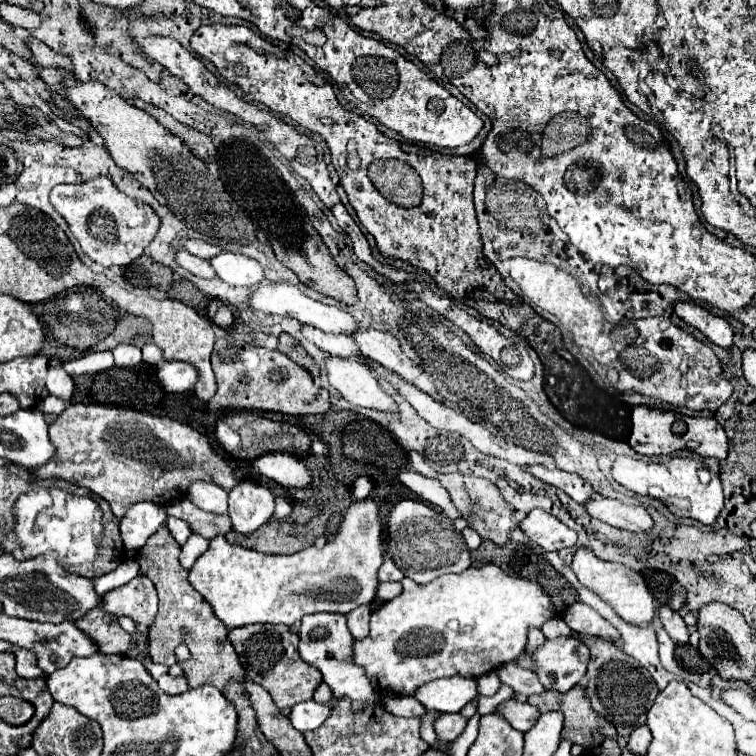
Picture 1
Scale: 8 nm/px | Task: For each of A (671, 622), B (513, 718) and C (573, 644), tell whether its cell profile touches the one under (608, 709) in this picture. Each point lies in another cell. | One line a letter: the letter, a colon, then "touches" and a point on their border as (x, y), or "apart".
A: apart
B: apart
C: touches (588, 662)

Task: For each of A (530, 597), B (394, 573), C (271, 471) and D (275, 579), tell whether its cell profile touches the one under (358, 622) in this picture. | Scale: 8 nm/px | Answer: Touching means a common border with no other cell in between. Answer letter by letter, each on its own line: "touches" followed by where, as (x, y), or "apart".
A: touches (368, 628)
B: apart
C: apart
D: touches (357, 607)

